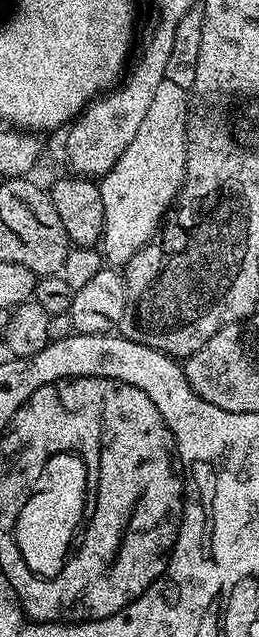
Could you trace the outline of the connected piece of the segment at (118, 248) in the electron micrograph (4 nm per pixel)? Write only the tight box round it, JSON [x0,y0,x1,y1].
[100,88,191,268]

